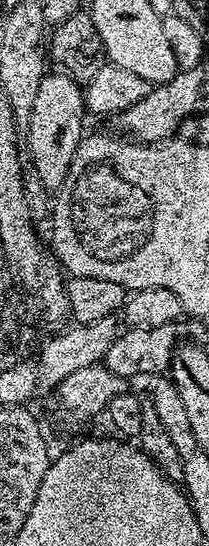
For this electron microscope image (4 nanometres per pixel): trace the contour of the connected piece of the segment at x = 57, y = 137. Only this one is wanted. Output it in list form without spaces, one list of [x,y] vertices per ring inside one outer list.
[[[48,73],[41,81],[37,101],[25,117],[27,122],[27,151],[31,154],[31,167],[43,187],[59,187],[68,182],[67,170],[80,139],[85,134],[83,117],[84,88],[66,73]]]

